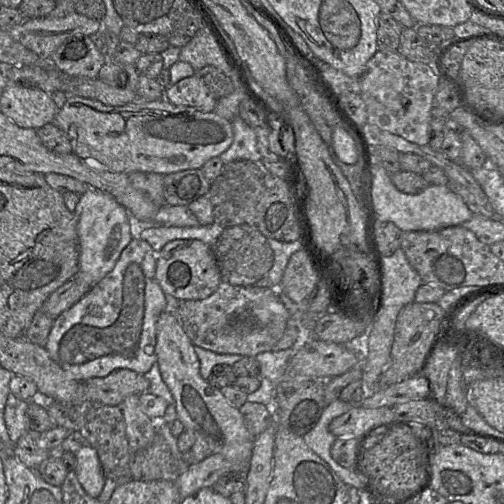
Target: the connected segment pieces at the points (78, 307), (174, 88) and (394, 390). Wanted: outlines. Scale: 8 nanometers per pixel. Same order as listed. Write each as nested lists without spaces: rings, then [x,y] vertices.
[[[133,238],[121,252],[114,268],[54,320],[44,347],[51,359],[72,379],[84,382],[106,377],[117,369],[145,374],[157,362],[156,323],[160,314],[169,310],[165,293],[155,276],[157,254],[147,241]]]
[[[196,75],[182,79],[166,89],[165,99],[176,106],[214,112],[217,98]]]
[[[418,374],[387,388],[382,388],[372,397],[362,401],[360,405],[365,408],[393,407],[429,397],[429,381],[423,374]]]

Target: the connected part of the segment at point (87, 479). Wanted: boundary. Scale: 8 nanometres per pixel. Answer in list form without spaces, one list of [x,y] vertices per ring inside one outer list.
[[[85,443],[76,453],[75,472],[88,495],[97,498],[105,484],[105,476],[97,451]]]

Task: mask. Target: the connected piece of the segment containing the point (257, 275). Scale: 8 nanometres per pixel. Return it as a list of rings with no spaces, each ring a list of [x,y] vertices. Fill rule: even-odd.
[[[248,225],[224,228],[213,245],[214,257],[220,271],[221,280],[234,286],[254,286],[267,275],[273,266],[274,255],[267,237]]]

